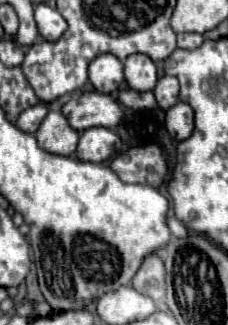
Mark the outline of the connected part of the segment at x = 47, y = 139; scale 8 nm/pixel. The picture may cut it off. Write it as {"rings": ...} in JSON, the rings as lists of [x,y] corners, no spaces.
{"rings":[[[50,110],[46,114],[46,120],[42,120],[34,136],[38,140],[38,146],[50,154],[72,156],[78,146],[78,132],[72,130],[64,114],[56,110]]]}

